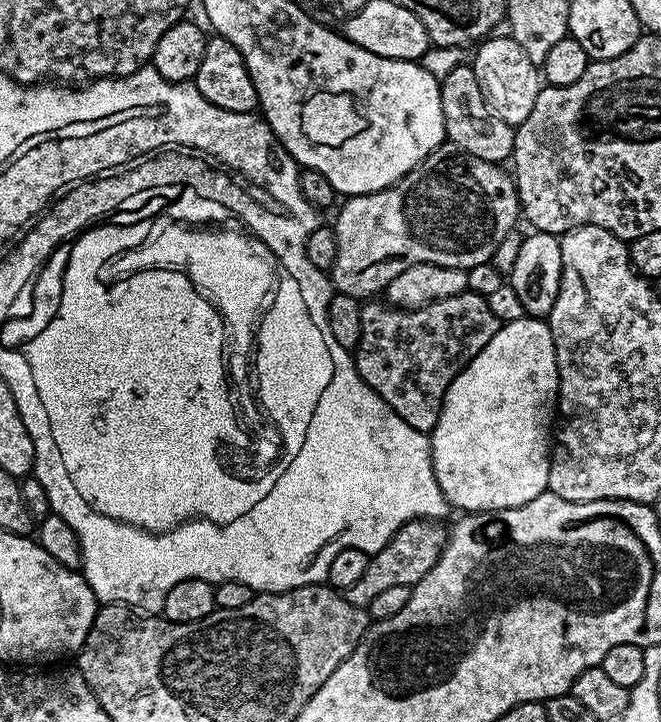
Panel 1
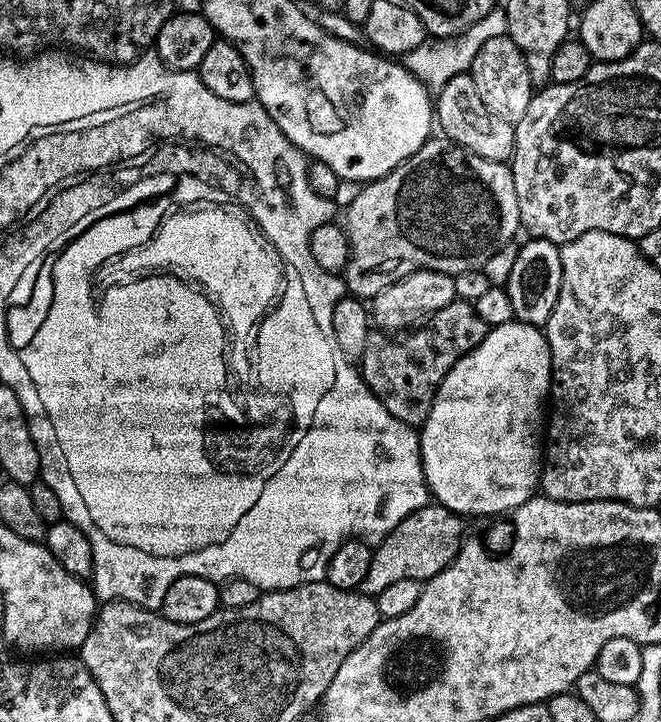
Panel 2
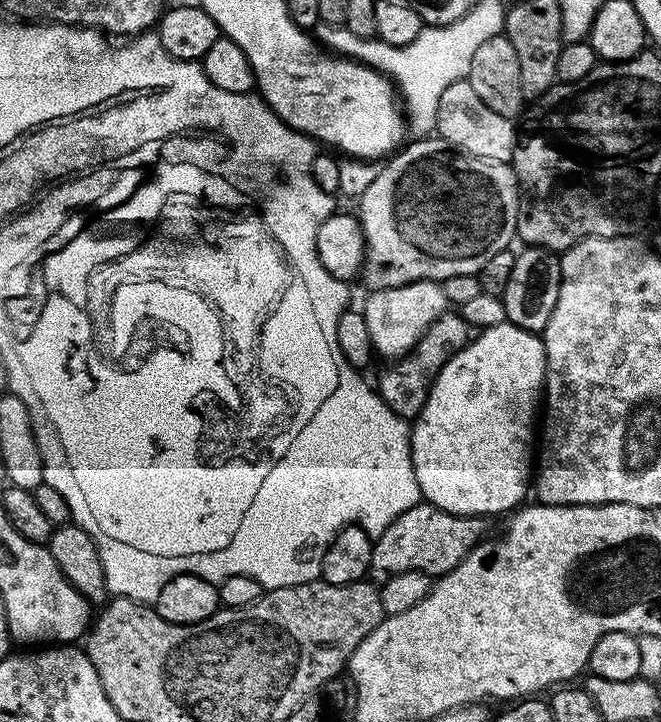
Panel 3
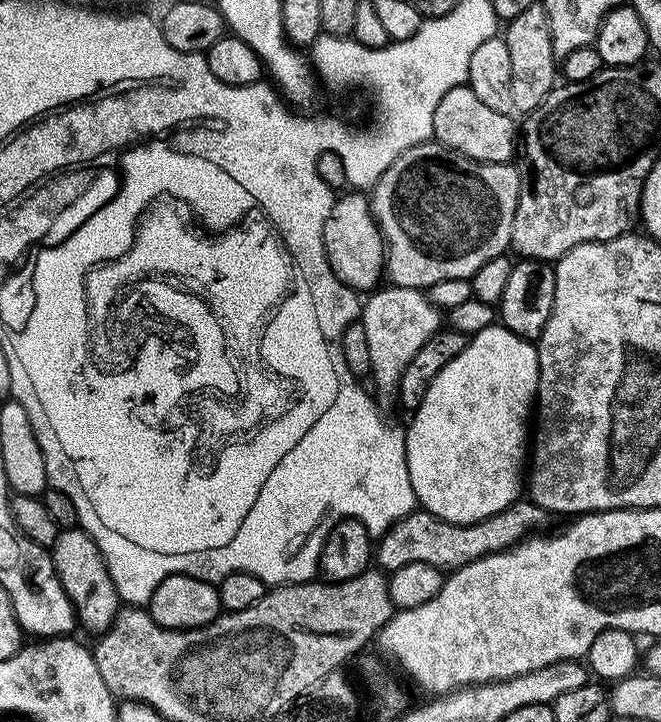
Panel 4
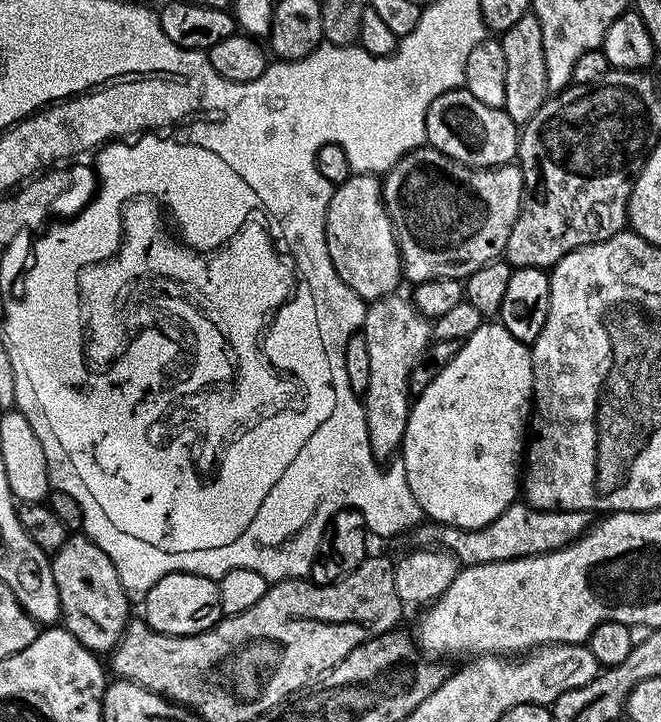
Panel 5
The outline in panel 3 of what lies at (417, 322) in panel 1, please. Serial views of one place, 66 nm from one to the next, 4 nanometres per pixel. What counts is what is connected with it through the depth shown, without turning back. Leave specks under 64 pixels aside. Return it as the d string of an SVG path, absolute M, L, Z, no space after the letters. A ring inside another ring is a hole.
M449 310L439 316L405 356L393 359L389 368L381 370L380 387L378 386L381 400L395 416L401 416L405 422L415 421L426 406L426 398L442 366L446 366L446 362L450 362L450 358L461 352L472 339L474 329L466 322L466 318L460 316L459 311Z

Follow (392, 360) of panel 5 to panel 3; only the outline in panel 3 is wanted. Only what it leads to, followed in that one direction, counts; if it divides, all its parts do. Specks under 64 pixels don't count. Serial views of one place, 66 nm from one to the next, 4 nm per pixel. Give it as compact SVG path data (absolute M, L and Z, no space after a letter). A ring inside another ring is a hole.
M419 280L418 282L410 282L406 286L394 286L393 288L378 288L367 293L368 301L362 305L362 311L366 318L366 326L370 330L370 338L372 339L373 349L377 353L380 352L387 358L399 358L405 356L408 351L414 347L422 338L422 334L426 334L426 330L430 327L439 316L449 311L450 305L446 294L444 293L443 283L435 280Z

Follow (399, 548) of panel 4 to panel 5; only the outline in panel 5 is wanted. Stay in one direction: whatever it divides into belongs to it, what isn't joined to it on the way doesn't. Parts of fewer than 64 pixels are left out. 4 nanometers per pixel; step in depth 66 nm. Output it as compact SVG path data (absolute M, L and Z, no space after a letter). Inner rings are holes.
M513 502L490 522L481 528L454 528L447 524L424 522L415 529L414 535L420 539L419 543L424 546L435 546L456 557L461 565L471 566L474 564L497 564L503 560L517 560L523 556L537 556L543 552L553 552L566 544L572 543L577 536L581 535L589 527L590 516L586 512L546 512L532 507L527 502Z

